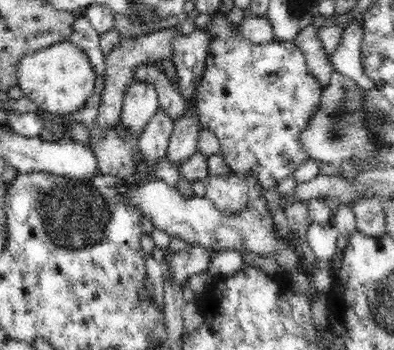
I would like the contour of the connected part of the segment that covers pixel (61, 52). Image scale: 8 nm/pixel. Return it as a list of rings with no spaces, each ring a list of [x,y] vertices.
[[[56,42],[53,46],[36,50],[21,58],[18,66],[18,86],[43,112],[49,114],[72,115],[85,106],[87,99],[93,95],[96,71],[89,57],[72,42]]]

